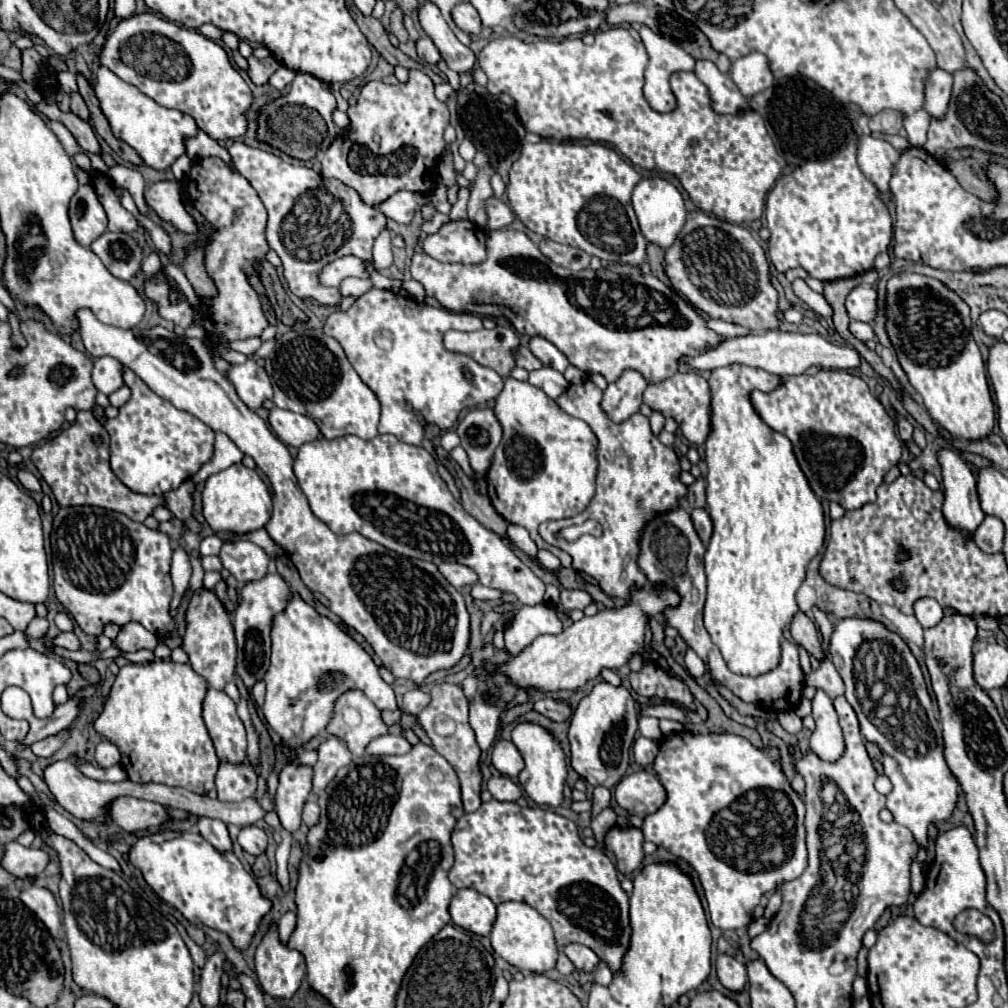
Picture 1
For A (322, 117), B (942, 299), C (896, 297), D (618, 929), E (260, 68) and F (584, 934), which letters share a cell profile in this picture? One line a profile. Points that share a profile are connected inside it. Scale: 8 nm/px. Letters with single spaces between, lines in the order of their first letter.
A
B C
D F
E

